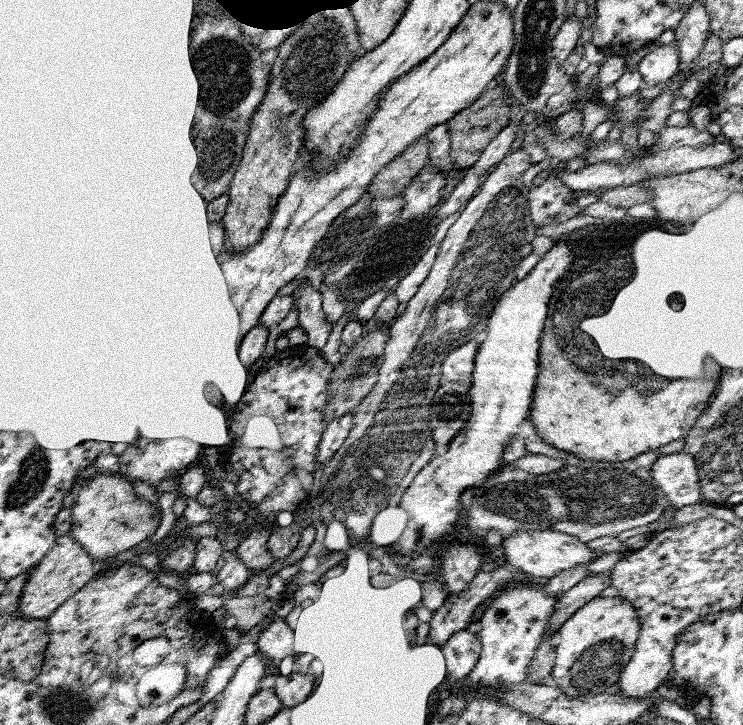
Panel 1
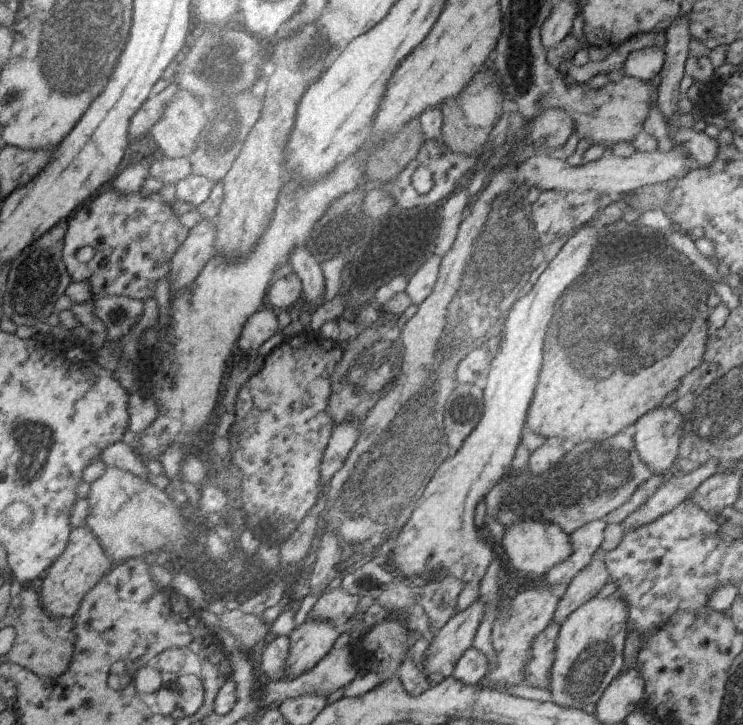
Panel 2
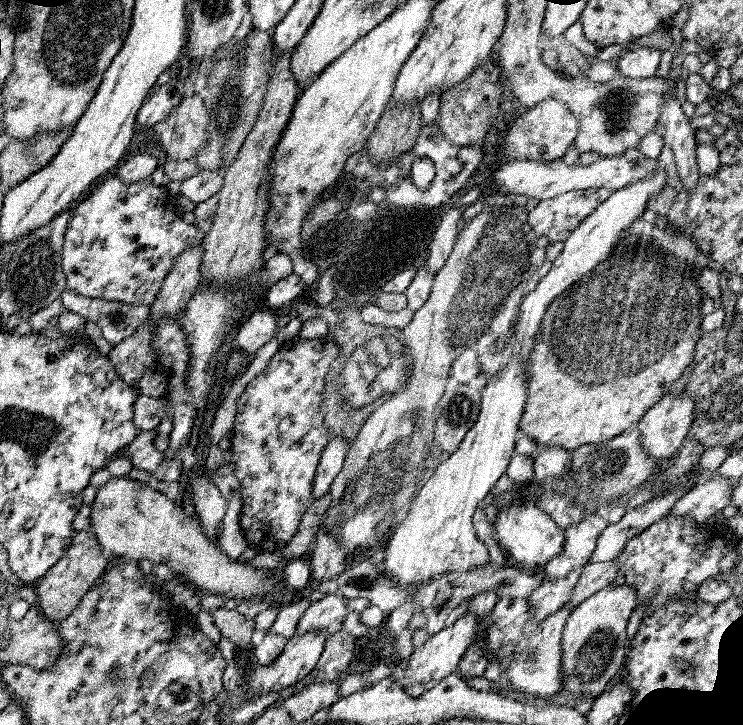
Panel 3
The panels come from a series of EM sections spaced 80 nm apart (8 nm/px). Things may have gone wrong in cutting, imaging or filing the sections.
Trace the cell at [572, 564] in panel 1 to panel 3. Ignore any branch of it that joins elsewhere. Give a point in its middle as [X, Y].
[533, 538]

